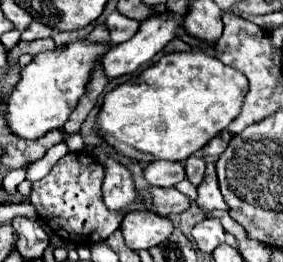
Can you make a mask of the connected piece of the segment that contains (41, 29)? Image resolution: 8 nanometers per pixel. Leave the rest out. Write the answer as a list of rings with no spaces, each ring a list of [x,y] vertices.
[[[32,22],[24,32],[22,32],[22,40],[40,40],[40,38],[48,38],[52,34],[52,28],[48,28],[46,24],[40,24],[40,22]]]

